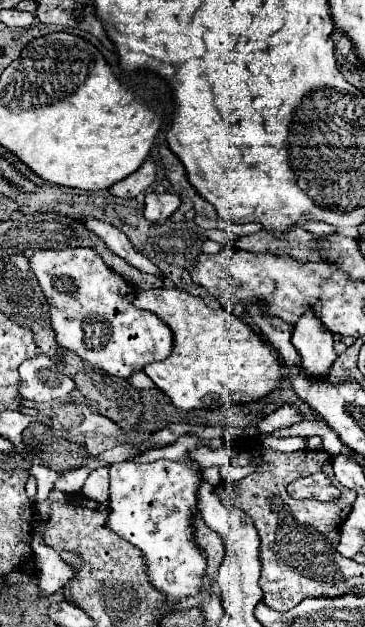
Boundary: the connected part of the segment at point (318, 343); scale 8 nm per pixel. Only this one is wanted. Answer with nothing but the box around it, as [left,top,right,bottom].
[291,310,337,378]

